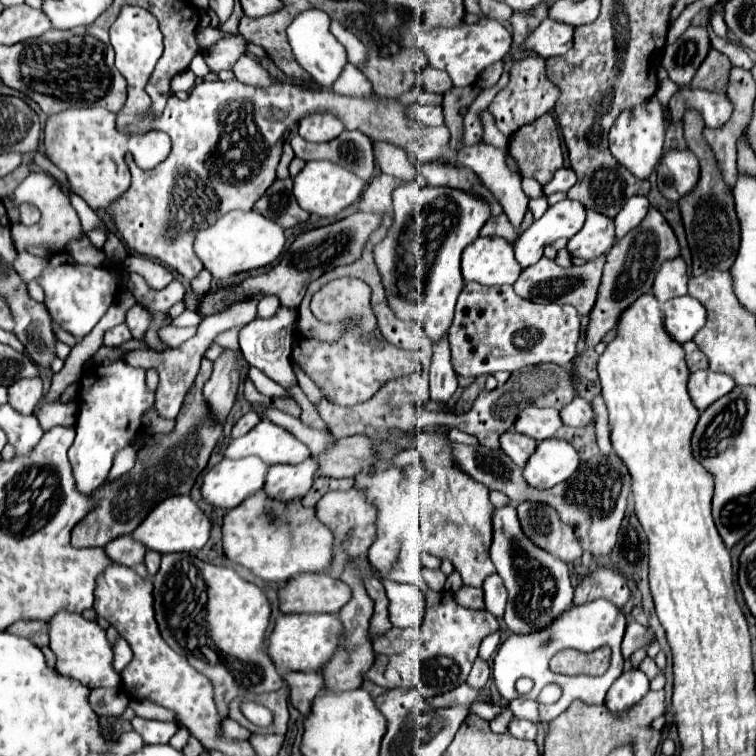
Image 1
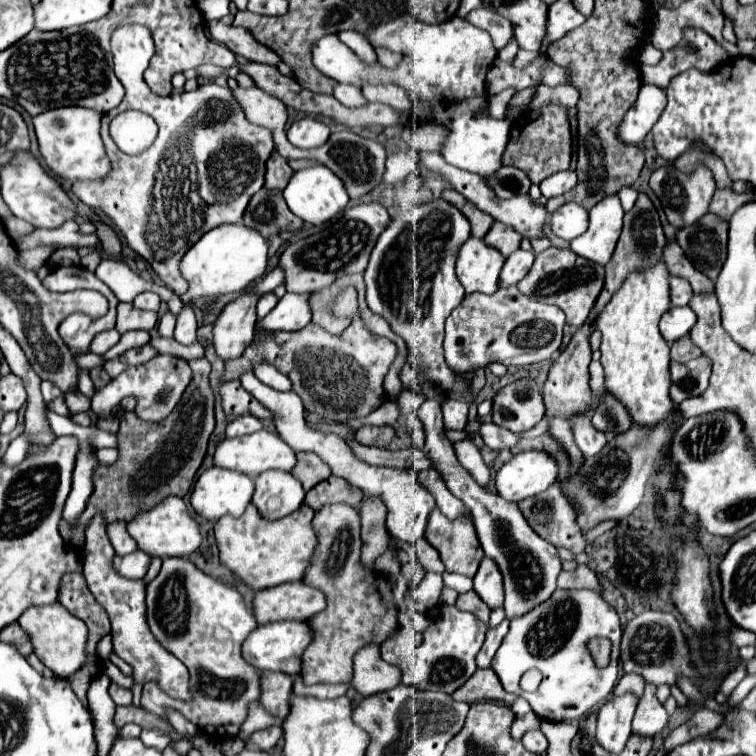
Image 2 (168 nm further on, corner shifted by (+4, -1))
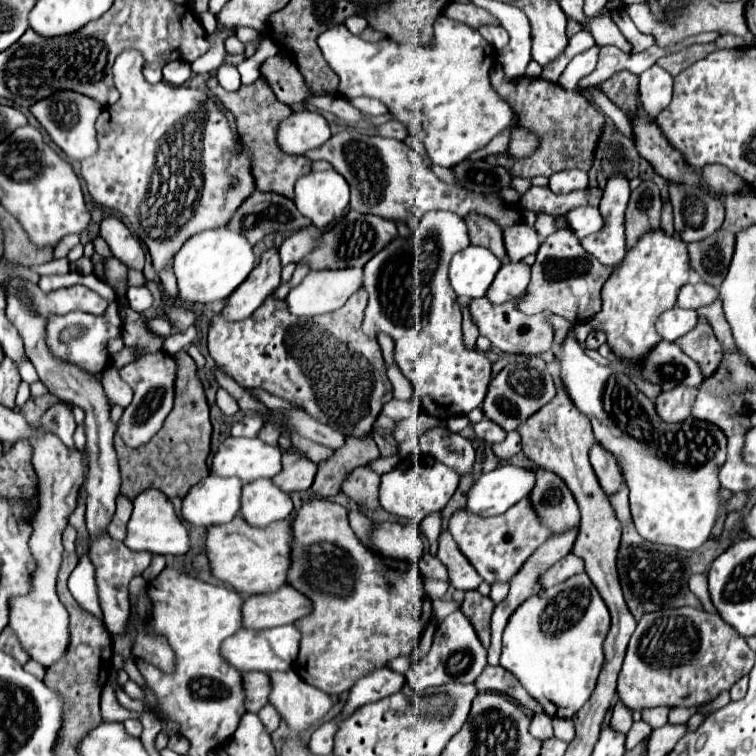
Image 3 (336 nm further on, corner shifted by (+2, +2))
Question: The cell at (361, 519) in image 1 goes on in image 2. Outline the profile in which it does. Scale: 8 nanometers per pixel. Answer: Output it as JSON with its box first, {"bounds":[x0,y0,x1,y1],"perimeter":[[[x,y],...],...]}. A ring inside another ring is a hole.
{"bounds":[302,502,398,684],"perimeter":[[[338,502],[338,504],[326,504],[322,506],[314,520],[314,532],[318,536],[318,548],[312,556],[312,566],[308,568],[304,582],[308,586],[320,588],[324,590],[324,594],[328,596],[328,606],[324,612],[312,616],[308,620],[308,624],[312,624],[312,630],[316,632],[312,644],[308,646],[308,652],[304,652],[302,656],[302,680],[304,684],[336,684],[336,682],[348,682],[352,680],[352,656],[356,654],[356,650],[366,644],[366,642],[376,642],[382,644],[392,630],[396,628],[396,618],[398,618],[398,610],[394,604],[394,594],[392,594],[392,582],[386,576],[378,576],[374,572],[368,572],[362,568],[360,564],[360,548],[362,548],[362,538],[360,538],[360,512],[358,508],[352,508],[346,502]]]}

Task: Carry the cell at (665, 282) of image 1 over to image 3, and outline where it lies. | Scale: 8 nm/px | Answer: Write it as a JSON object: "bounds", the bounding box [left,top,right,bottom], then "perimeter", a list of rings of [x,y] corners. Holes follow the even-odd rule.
{"bounds":[678,283,718,309],"perimeter":[[[688,283],[678,293],[680,309],[700,309],[712,305],[718,299],[718,289],[706,283]]]}

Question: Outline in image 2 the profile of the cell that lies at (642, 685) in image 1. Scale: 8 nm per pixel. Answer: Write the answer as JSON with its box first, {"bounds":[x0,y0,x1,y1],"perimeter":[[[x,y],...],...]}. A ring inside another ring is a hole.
{"bounds":[596,692,638,752],"perimeter":[[[626,692],[624,696],[612,696],[598,712],[596,738],[608,752],[622,752],[630,732],[630,722],[638,704],[638,696]]]}

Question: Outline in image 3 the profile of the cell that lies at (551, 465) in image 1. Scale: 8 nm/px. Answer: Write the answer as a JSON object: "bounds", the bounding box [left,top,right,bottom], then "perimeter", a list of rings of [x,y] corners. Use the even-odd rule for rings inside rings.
{"bounds":[464,465,532,517],"perimeter":[[[504,465],[480,475],[480,479],[466,493],[464,509],[480,517],[500,515],[514,503],[518,503],[522,497],[526,497],[532,487],[532,471],[516,465]]]}

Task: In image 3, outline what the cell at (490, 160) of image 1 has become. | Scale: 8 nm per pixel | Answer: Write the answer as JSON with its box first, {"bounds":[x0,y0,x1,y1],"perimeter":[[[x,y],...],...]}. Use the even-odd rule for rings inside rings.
{"bounds":[318,17,540,167],"perimeter":[[[438,17],[434,21],[432,47],[398,43],[390,37],[366,43],[352,35],[346,25],[336,25],[318,37],[318,47],[330,69],[340,77],[338,95],[346,99],[374,97],[382,101],[392,119],[402,123],[408,135],[422,141],[430,159],[440,167],[452,167],[464,161],[502,131],[510,131],[506,151],[514,159],[530,157],[540,145],[538,135],[522,129],[514,109],[488,83],[494,47],[464,23]]]}

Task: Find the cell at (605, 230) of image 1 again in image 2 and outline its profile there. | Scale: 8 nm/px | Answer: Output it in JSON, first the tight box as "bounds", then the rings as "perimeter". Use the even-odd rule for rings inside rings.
{"bounds":[572,196,624,266],"perimeter":[[[608,196],[590,210],[590,226],[584,234],[572,240],[572,252],[604,266],[618,242],[624,210],[618,196]]]}

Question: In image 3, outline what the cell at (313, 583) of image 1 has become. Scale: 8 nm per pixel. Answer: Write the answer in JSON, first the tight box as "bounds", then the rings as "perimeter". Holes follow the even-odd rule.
{"bounds":[242,585,312,629],"perimeter":[[[282,585],[278,591],[250,595],[242,603],[242,627],[244,629],[270,629],[278,625],[294,623],[310,613],[312,603],[302,597],[292,585]]]}

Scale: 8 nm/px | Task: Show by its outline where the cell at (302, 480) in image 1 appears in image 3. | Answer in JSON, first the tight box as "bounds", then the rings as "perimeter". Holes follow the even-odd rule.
{"bounds":[240,479,292,527],"perimeter":[[[258,479],[244,485],[240,515],[254,527],[268,527],[270,523],[288,519],[292,513],[292,499],[282,493],[270,479]]]}

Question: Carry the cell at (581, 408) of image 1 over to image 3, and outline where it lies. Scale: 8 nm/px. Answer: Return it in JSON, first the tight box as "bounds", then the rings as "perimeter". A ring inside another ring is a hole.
{"bounds":[590,445,624,497],"perimeter":[[[592,445],[590,447],[590,463],[592,463],[592,469],[594,469],[604,493],[608,497],[618,493],[620,487],[624,485],[624,479],[622,479],[622,473],[620,473],[614,457],[610,457],[610,453],[602,453],[602,449],[598,449],[598,445]]]}

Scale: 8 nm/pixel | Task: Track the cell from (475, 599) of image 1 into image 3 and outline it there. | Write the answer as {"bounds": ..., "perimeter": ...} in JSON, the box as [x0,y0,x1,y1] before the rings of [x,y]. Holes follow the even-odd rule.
{"bounds":[460,591,494,649],"perimeter":[[[466,591],[464,603],[460,607],[460,611],[474,625],[476,635],[486,649],[490,647],[490,615],[492,615],[492,609],[494,609],[492,599],[480,595],[478,591]]]}

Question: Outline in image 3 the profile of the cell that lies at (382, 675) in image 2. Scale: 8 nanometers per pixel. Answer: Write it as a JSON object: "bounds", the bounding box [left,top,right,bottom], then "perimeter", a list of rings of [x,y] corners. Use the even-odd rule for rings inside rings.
{"bounds":[348,667,404,709],"perimeter":[[[380,667],[374,669],[370,675],[362,677],[352,689],[350,689],[350,699],[348,699],[348,707],[356,709],[364,703],[370,701],[378,701],[384,699],[388,695],[392,695],[394,691],[400,691],[404,685],[404,675],[390,671],[388,667]]]}

